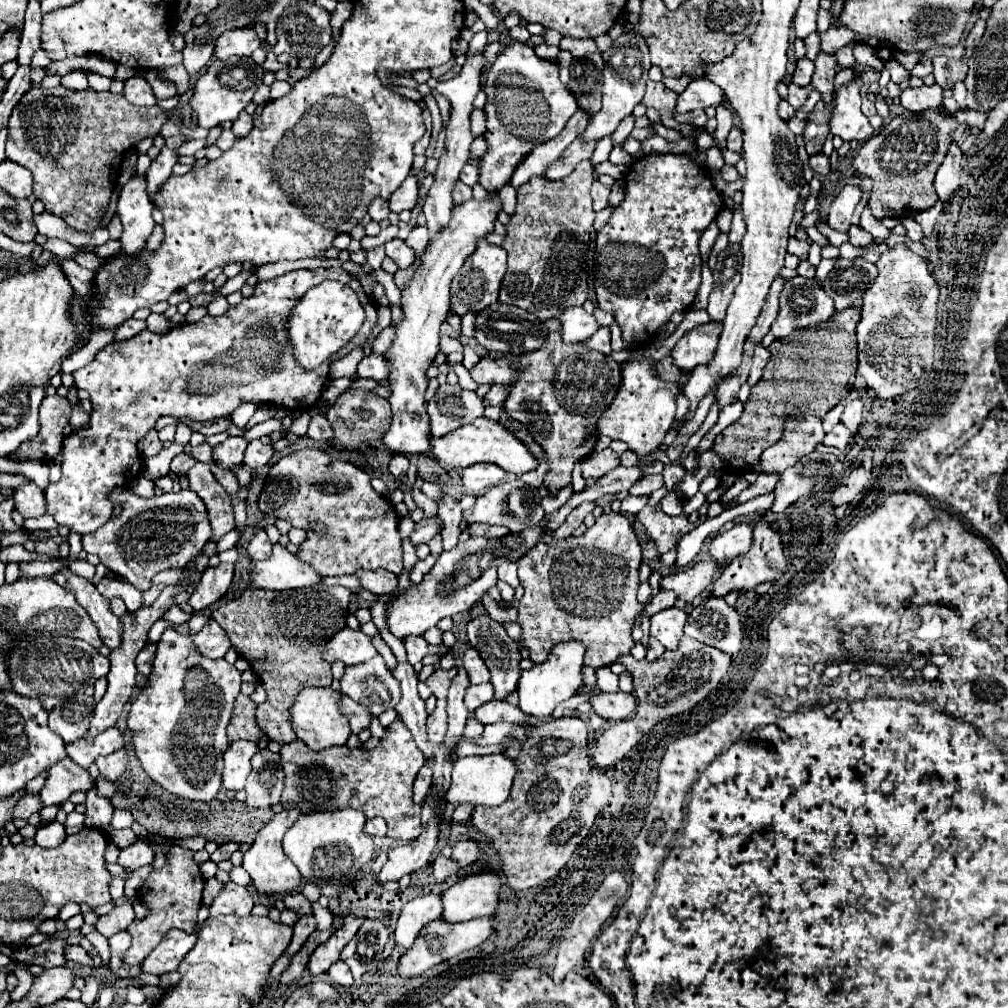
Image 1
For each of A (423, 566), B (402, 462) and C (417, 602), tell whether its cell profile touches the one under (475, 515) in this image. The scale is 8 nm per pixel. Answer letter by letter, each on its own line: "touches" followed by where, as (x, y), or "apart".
A: apart
B: apart
C: touches (525, 529)

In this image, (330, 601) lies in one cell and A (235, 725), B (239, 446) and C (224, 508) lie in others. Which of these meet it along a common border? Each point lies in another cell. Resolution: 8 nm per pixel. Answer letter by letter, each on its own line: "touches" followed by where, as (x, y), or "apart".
A: touches (256, 720)
B: apart
C: apart

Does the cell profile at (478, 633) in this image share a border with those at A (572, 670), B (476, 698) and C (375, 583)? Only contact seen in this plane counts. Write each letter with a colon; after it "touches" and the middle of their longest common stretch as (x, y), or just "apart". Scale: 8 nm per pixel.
A: touches (518, 680)
B: touches (493, 688)
C: apart

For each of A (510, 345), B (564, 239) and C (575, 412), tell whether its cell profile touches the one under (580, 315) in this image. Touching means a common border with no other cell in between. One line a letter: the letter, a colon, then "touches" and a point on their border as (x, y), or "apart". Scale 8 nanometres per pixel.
A: apart
B: touches (570, 307)
C: touches (561, 335)

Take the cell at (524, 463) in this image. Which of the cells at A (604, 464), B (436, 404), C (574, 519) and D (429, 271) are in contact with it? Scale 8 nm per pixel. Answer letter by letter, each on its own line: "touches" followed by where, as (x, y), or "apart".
A: apart
B: touches (457, 427)
C: apart
D: touches (430, 445)

